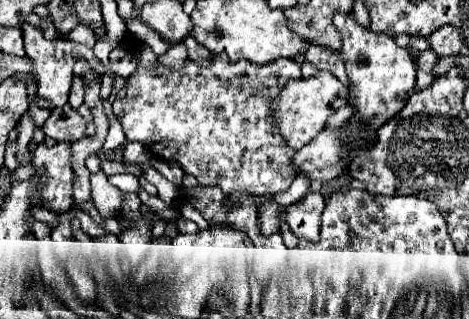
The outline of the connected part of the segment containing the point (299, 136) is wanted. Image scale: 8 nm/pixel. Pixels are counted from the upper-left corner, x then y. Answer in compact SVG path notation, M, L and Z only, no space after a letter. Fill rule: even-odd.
M317 71L315 77L309 79L291 79L275 101L275 119L279 123L281 137L289 147L301 149L307 145L327 123L327 119L349 99L349 89L331 73Z

